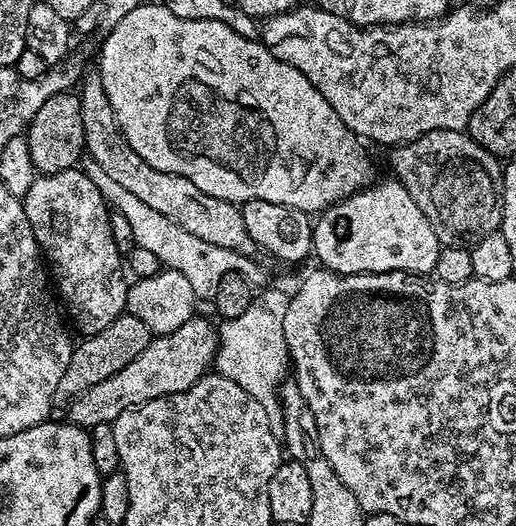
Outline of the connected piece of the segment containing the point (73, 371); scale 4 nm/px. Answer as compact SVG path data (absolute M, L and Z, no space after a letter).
M128 312L111 320L111 324L103 328L103 332L82 337L81 342L78 341L73 347L71 364L67 364L67 372L63 372L63 380L59 380L59 388L53 397L54 403L60 404L61 401L64 403L66 400L77 398L83 392L87 392L91 384L100 384L102 380L107 380L107 376L115 376L119 368L131 364L131 360L135 360L135 356L139 356L139 352L147 348L150 337L147 324L143 324L143 320Z

